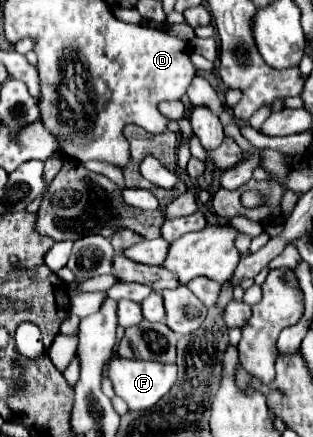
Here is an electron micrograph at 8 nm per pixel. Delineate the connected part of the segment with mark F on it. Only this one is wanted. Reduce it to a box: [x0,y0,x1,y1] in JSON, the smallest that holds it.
[108,358,176,412]

